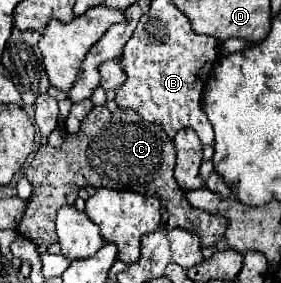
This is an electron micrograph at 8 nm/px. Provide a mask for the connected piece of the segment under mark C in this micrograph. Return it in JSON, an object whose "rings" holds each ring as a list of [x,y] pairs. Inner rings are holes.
{"rings":[[[93,107],[93,111],[81,121],[81,129],[75,135],[65,135],[61,147],[41,145],[33,157],[25,177],[33,183],[35,191],[27,205],[27,211],[17,225],[17,231],[35,241],[37,245],[53,245],[59,241],[55,235],[55,215],[61,205],[73,205],[79,187],[109,187],[137,191],[141,195],[157,195],[161,201],[161,225],[163,229],[181,227],[201,237],[203,247],[213,247],[227,231],[227,219],[197,211],[189,205],[185,193],[177,187],[173,177],[175,147],[167,133],[131,109],[117,109],[111,113],[107,107]]]}

